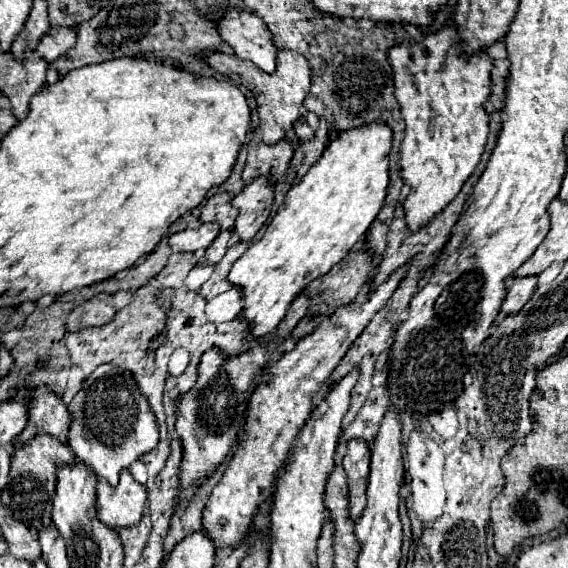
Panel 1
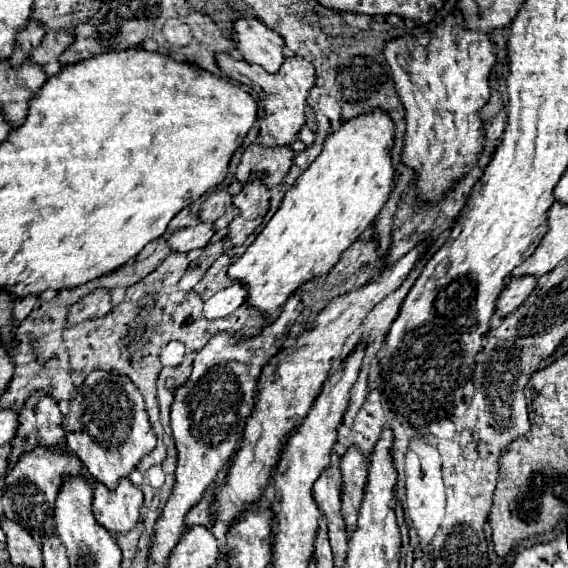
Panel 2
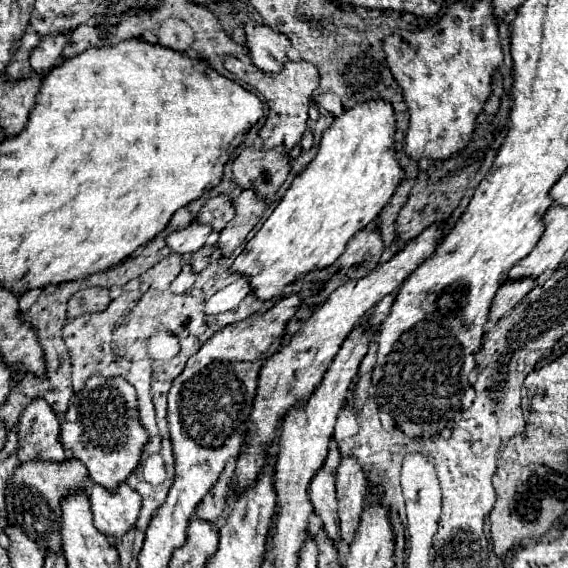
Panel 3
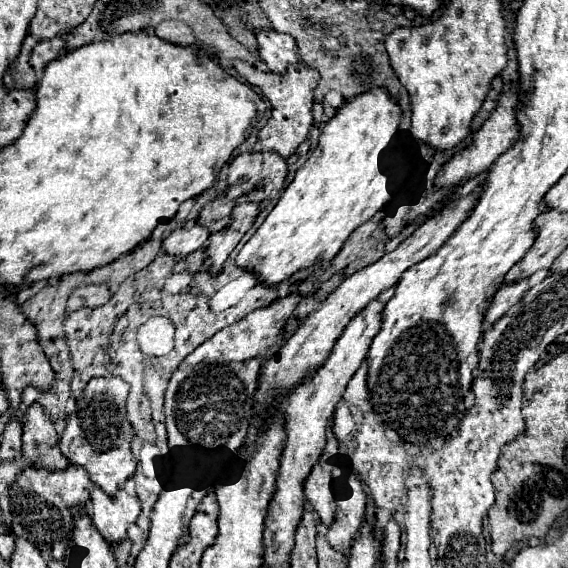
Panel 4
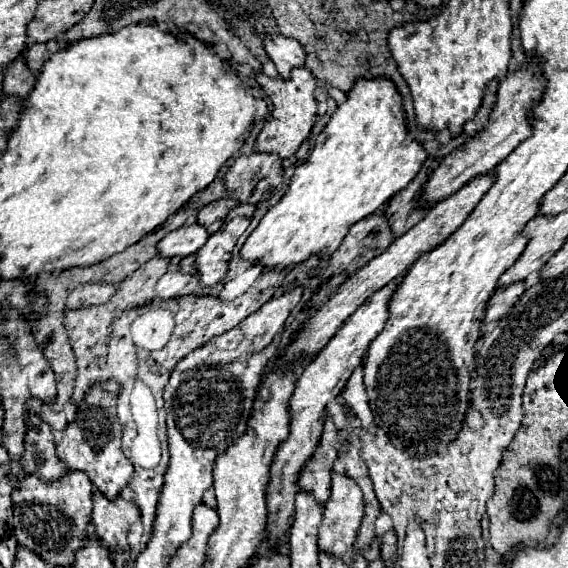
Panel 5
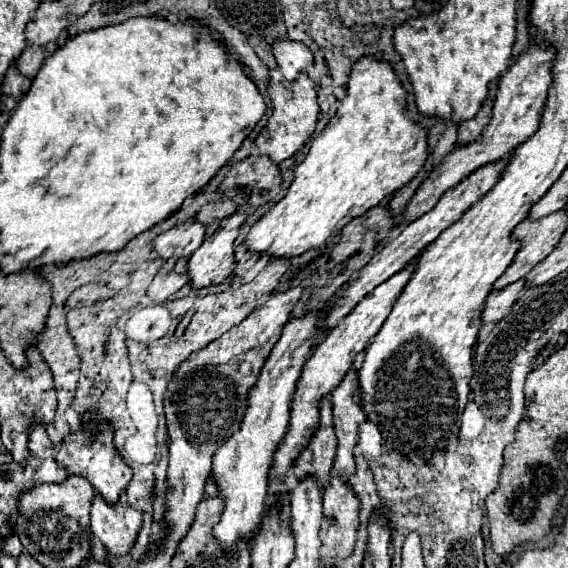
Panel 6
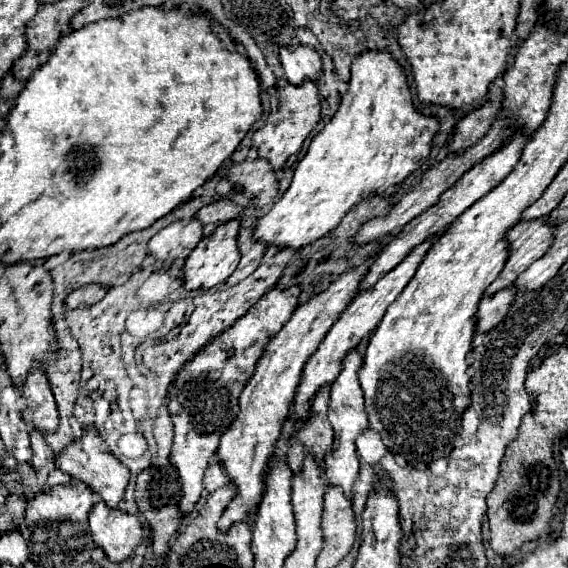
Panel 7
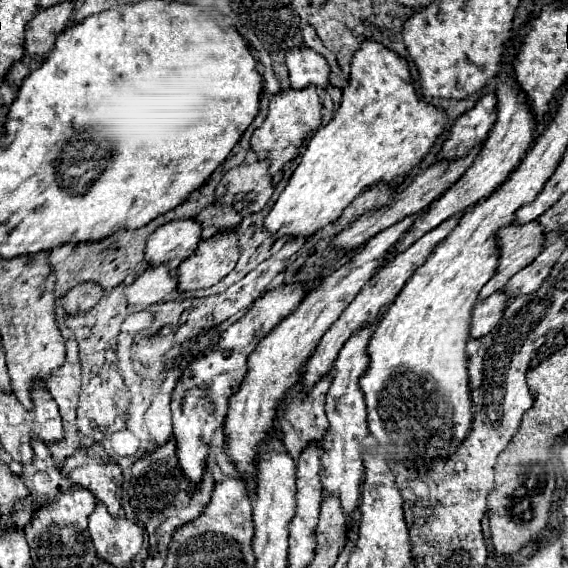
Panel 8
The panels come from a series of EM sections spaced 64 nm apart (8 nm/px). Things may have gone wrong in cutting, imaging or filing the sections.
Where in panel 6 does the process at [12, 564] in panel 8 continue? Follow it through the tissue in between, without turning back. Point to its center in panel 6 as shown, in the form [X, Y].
[12, 546]

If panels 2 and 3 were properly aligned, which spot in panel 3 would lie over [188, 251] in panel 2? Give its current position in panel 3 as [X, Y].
[188, 251]

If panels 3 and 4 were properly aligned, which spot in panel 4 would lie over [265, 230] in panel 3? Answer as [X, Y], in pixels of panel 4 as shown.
[265, 230]

